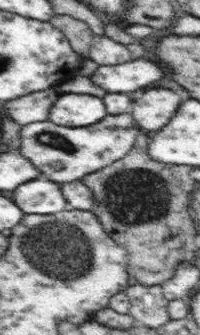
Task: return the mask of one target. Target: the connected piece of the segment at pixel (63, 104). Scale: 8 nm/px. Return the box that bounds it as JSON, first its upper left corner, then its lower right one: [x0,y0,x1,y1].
[50,93,106,128]

